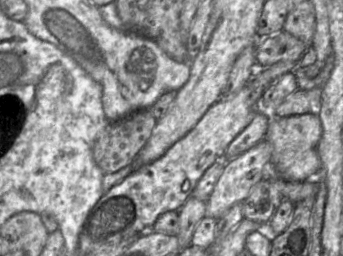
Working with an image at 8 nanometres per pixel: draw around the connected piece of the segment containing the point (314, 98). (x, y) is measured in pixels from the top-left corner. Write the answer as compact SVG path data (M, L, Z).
M322 87L310 90L298 89L285 97L274 109L275 117L286 117L313 113L318 115L321 108Z

